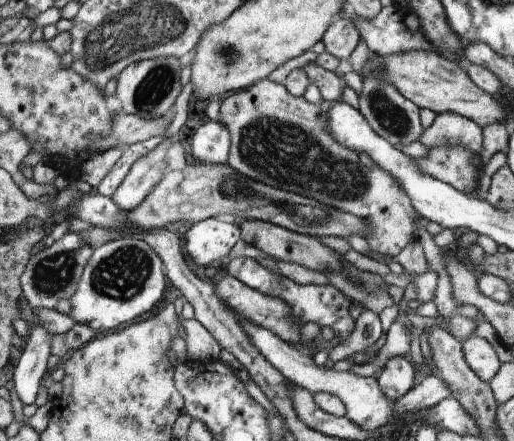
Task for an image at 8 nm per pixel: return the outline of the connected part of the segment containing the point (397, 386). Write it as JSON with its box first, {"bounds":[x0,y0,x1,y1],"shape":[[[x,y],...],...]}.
{"bounds":[378,356,414,400],"shape":[[[396,356],[386,362],[378,376],[378,386],[382,394],[390,400],[400,400],[414,388],[414,364],[406,356]]]}

